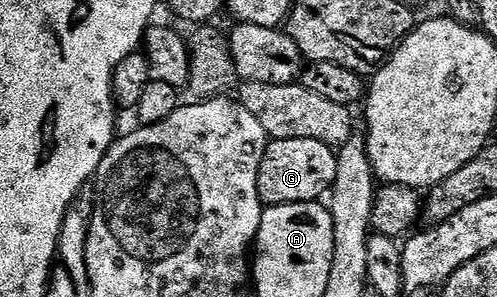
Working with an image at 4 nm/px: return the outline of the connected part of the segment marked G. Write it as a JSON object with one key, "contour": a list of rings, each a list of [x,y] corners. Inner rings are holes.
{"contour":[[[304,137],[270,139],[258,174],[258,192],[263,204],[275,207],[281,203],[313,203],[321,200],[336,181],[337,160],[335,148],[324,141],[308,141]]]}

